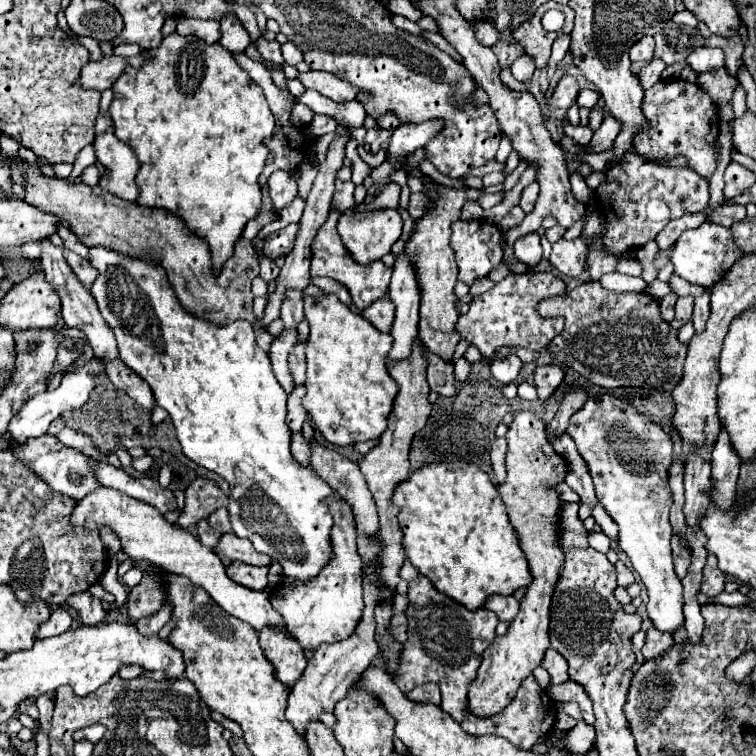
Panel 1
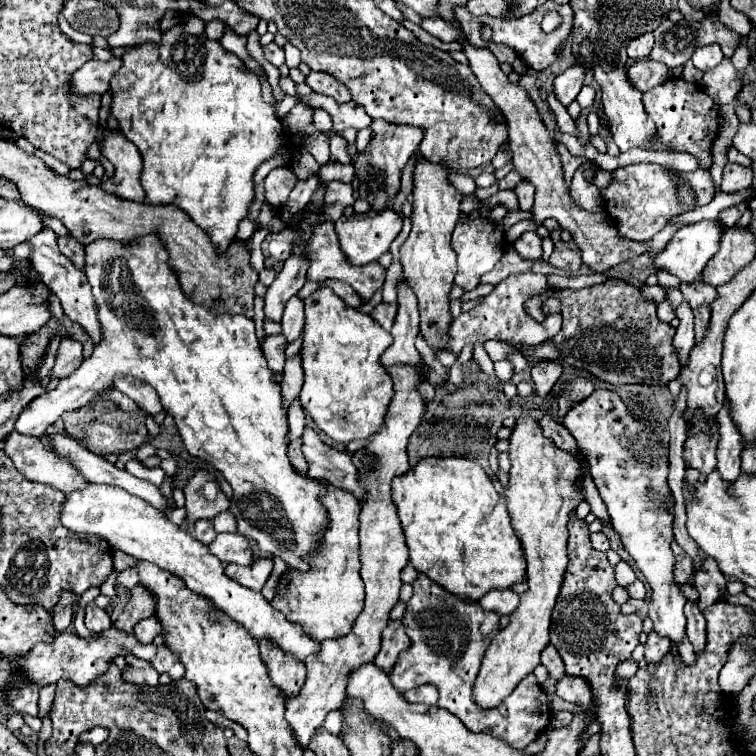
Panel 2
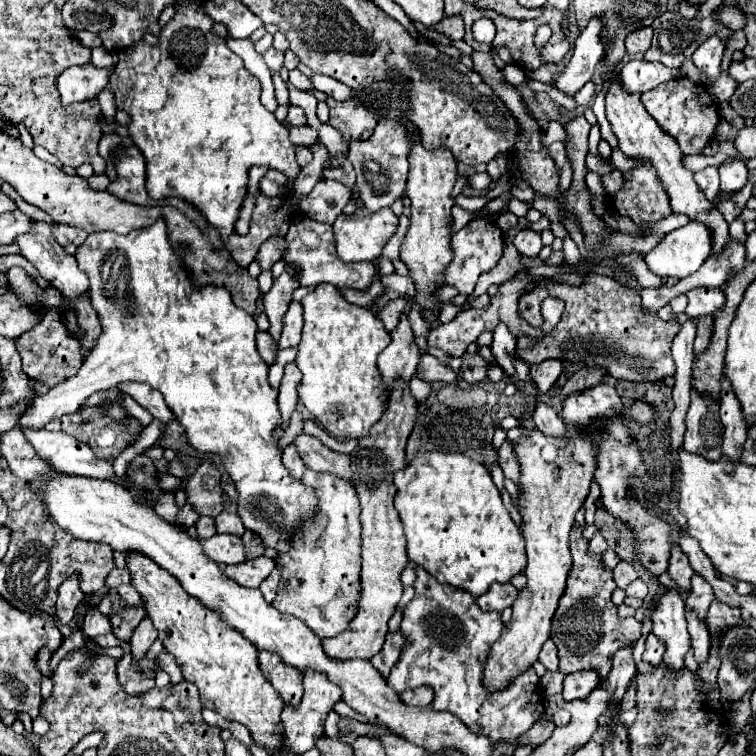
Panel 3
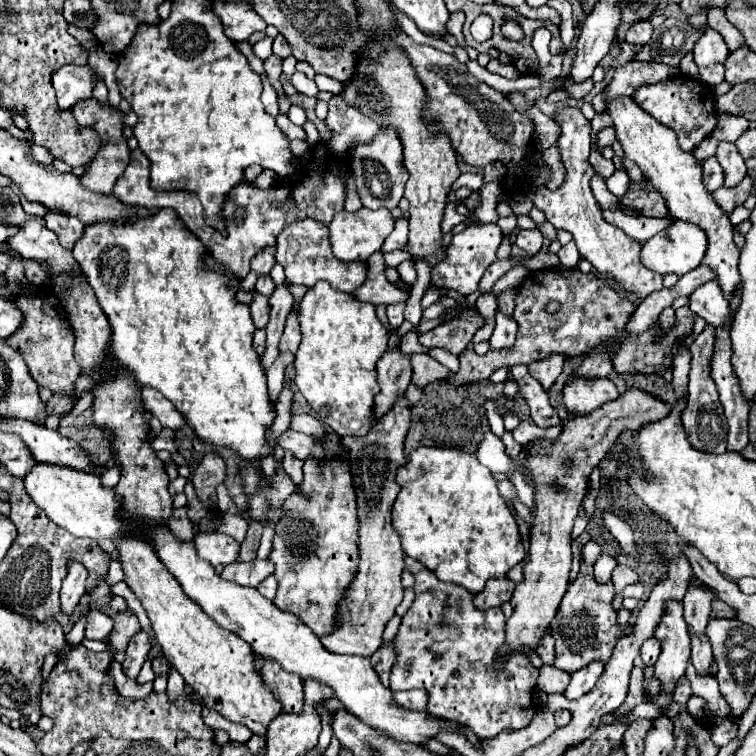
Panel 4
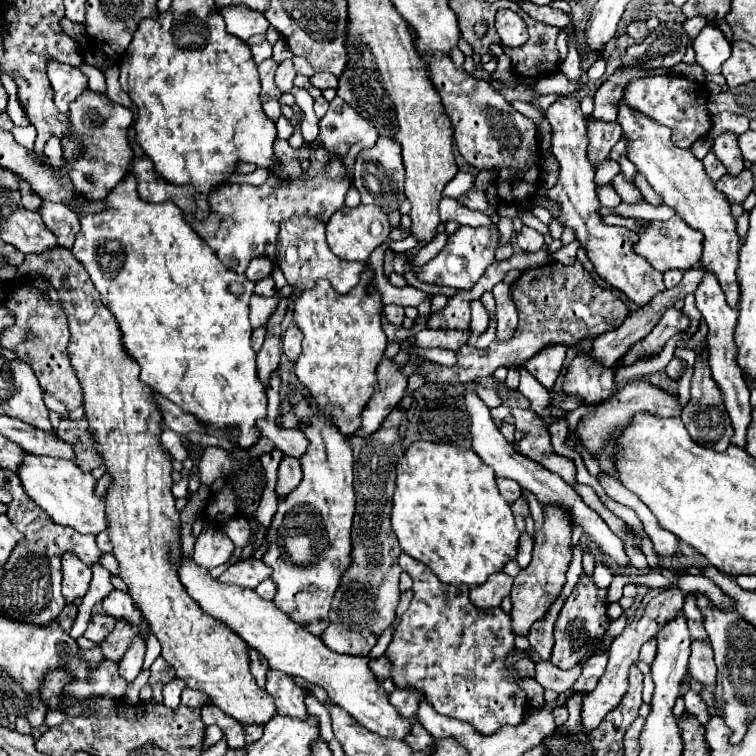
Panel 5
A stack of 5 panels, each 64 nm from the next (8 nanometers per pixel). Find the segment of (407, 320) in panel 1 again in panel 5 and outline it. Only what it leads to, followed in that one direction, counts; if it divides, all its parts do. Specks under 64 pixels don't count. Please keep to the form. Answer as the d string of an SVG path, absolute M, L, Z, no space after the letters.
M382 360L378 366L378 386L380 390L368 400L362 412L362 428L354 436L368 436L380 428L388 412L392 412L404 396L406 376L400 372L400 366L392 360Z

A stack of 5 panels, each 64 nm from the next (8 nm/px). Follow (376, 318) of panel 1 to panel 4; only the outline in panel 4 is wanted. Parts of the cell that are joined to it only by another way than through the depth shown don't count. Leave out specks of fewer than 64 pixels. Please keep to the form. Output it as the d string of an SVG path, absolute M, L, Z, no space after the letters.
M390 304L388 306L386 314L388 314L392 328L398 328L404 322L404 308L406 308L406 304Z

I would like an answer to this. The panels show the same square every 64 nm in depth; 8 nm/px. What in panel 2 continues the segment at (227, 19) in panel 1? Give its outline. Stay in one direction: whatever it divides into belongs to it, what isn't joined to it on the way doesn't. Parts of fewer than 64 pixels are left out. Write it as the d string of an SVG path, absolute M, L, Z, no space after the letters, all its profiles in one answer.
M226 28L226 32L224 32L224 36L220 38L220 44L226 48L226 50L230 50L230 52L234 52L252 72L264 72L264 68L262 68L262 64L260 62L256 62L250 54L248 54L248 50L246 50L246 38L244 36L238 36L238 34L234 34L230 28Z

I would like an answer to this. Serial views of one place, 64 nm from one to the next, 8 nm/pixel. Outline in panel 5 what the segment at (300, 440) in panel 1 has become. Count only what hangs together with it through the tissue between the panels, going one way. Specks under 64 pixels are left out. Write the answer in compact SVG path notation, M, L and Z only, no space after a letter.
M284 456L280 466L278 466L278 482L276 482L276 496L282 498L290 494L302 480L302 470L300 462L292 456Z

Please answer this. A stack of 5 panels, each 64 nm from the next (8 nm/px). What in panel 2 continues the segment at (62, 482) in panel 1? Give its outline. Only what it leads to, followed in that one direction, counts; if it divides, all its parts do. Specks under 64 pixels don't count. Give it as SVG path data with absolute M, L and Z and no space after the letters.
M16 430L8 434L6 442L4 442L4 452L10 456L10 460L14 462L16 470L28 478L28 480L36 480L42 484L48 484L60 492L70 492L76 488L84 488L84 484L88 484L66 460L58 458L52 448L48 446L48 440L44 438L34 438L34 436L20 436Z

